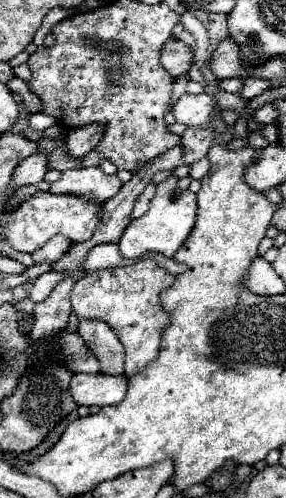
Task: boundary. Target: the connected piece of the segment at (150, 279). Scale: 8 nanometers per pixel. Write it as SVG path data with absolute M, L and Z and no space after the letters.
M139 259L133 265L117 269L91 271L81 277L71 291L71 305L77 317L103 319L117 333L125 347L125 375L131 377L155 361L159 353L159 339L169 315L159 305L159 293L173 283L173 275L161 269L151 259Z

